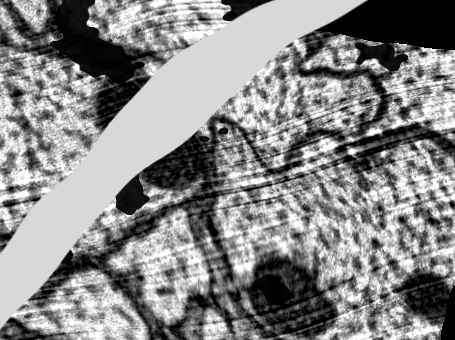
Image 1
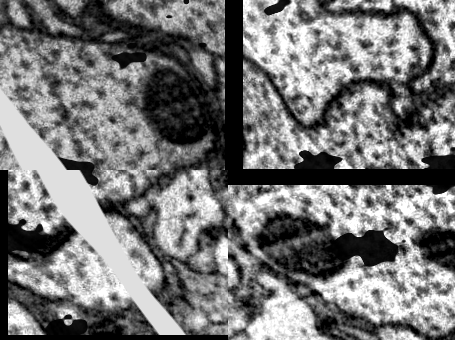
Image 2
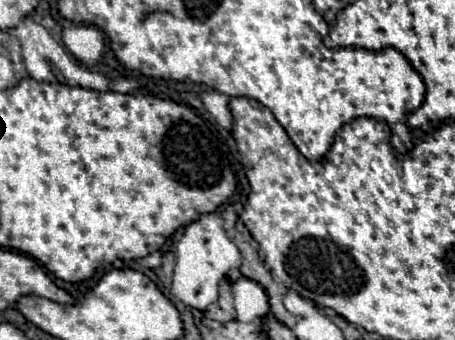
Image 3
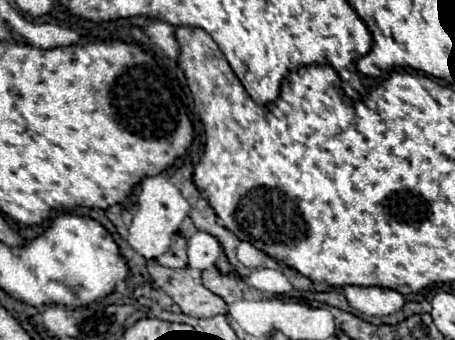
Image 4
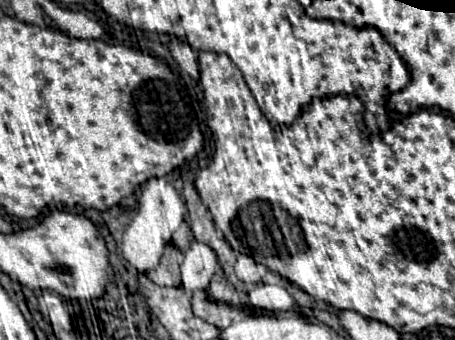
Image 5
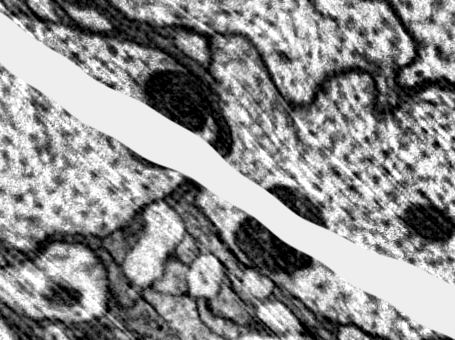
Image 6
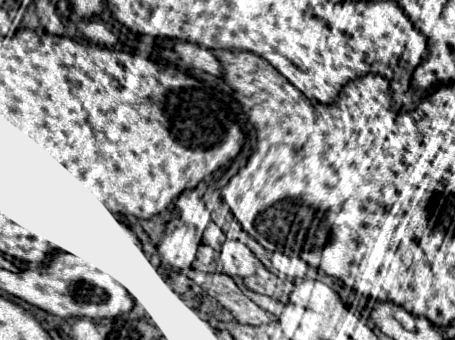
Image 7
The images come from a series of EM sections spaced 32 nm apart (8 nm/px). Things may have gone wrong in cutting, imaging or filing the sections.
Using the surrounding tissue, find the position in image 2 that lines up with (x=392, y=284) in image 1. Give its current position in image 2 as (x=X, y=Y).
(x=411, y=239)

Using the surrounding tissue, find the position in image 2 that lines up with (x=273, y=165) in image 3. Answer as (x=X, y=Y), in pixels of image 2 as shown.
(x=266, y=127)

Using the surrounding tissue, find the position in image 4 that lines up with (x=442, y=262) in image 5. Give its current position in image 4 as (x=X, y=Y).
(x=432, y=220)

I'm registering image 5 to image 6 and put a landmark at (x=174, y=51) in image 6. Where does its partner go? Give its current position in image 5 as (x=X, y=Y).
(x=164, y=58)

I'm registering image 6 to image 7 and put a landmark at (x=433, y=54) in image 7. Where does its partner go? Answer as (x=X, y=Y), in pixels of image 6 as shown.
(x=421, y=55)

